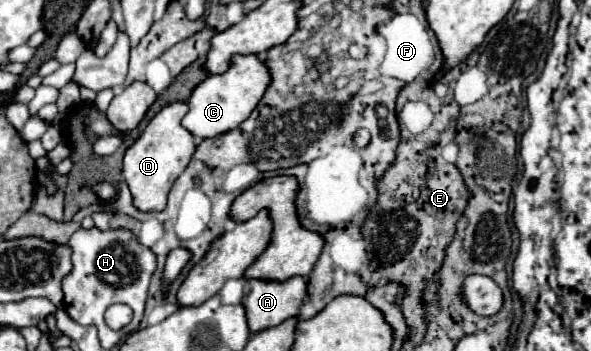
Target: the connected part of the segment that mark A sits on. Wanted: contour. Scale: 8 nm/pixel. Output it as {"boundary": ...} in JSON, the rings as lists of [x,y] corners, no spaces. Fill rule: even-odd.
{"boundary":[[[295,276],[289,278],[285,282],[265,282],[265,280],[245,280],[243,282],[243,298],[241,298],[241,306],[245,306],[245,316],[247,316],[247,324],[249,324],[249,332],[261,332],[273,326],[279,326],[281,322],[285,322],[287,318],[297,316],[299,306],[305,298],[305,278]]]}

